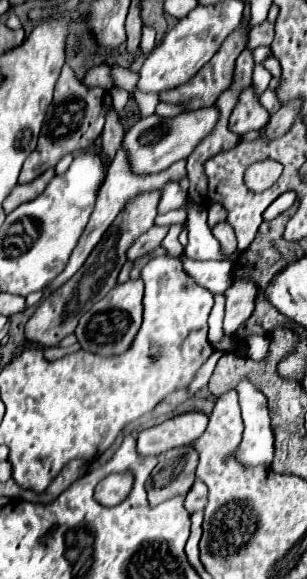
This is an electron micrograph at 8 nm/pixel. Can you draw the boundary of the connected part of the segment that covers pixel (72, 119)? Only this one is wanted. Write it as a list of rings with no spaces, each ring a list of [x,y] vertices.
[[[65,65],[61,71],[61,77],[59,77],[59,83],[55,87],[55,97],[47,109],[47,117],[45,117],[45,123],[43,123],[43,129],[39,135],[37,149],[23,163],[19,183],[31,183],[43,171],[55,167],[65,153],[87,151],[103,131],[105,115],[107,115],[107,103],[109,103],[109,97],[105,101],[105,89],[85,87],[75,77],[71,67]]]

